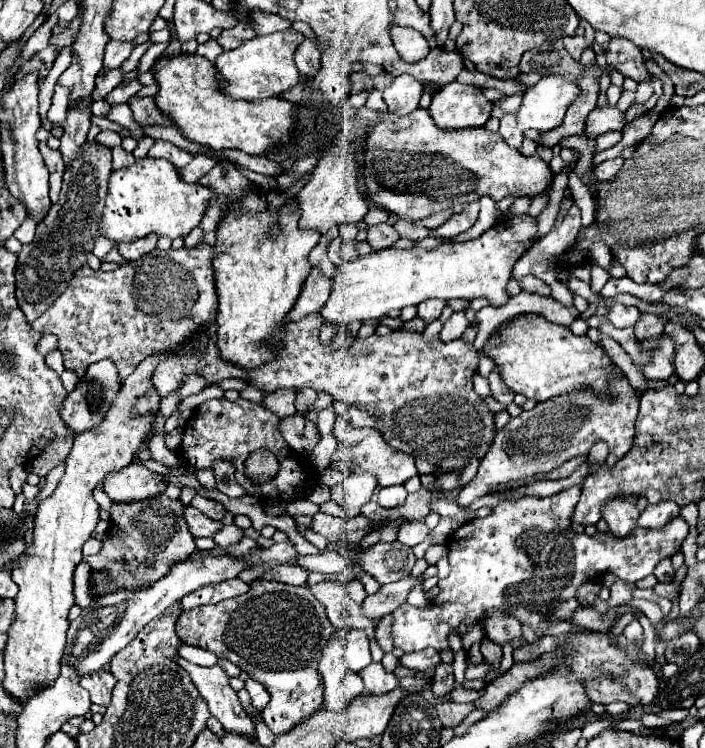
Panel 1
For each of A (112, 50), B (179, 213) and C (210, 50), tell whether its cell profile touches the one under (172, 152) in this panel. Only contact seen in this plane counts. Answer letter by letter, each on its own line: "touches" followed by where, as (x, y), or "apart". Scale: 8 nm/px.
A: apart
B: touches (164, 158)
C: apart

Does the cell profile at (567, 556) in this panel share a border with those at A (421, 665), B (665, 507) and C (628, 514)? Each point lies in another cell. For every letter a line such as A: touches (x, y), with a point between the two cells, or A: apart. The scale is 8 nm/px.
A: touches (421, 649)
B: touches (657, 529)
C: touches (621, 537)

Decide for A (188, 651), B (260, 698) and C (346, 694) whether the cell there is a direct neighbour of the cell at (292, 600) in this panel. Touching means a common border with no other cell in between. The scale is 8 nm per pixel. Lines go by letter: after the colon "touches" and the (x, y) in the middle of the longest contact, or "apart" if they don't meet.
A: touches (202, 648)
B: touches (265, 688)
C: touches (318, 672)

